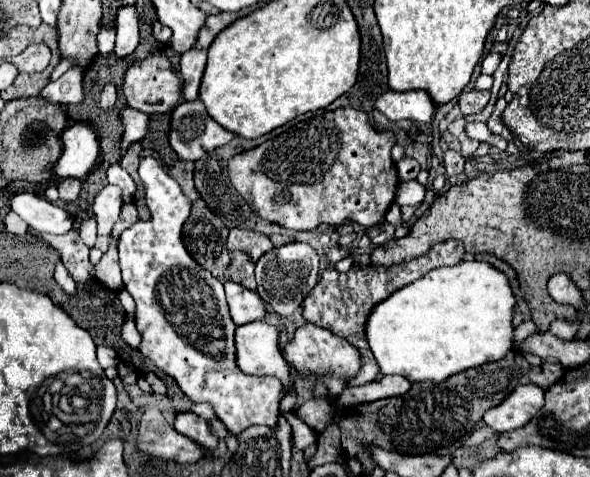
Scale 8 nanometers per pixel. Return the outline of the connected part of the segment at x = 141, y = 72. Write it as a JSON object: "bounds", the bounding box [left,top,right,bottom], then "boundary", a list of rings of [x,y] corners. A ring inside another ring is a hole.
{"bounds":[123,51,181,113],"boundary":[[[153,51],[143,61],[135,61],[127,67],[125,79],[123,79],[123,95],[127,99],[127,105],[135,111],[143,113],[169,113],[181,103],[181,77],[173,69],[171,61],[163,51]]]}

